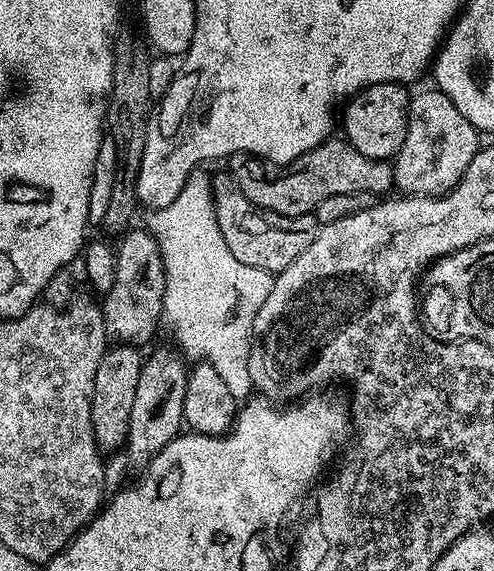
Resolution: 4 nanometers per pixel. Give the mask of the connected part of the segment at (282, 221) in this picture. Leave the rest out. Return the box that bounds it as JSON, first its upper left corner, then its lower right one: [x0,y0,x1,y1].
[212,174,320,274]

